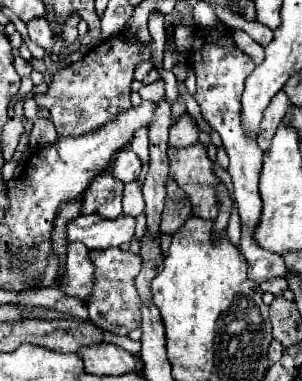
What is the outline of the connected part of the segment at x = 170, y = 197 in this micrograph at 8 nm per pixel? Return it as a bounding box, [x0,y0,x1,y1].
[160,180,190,234]

